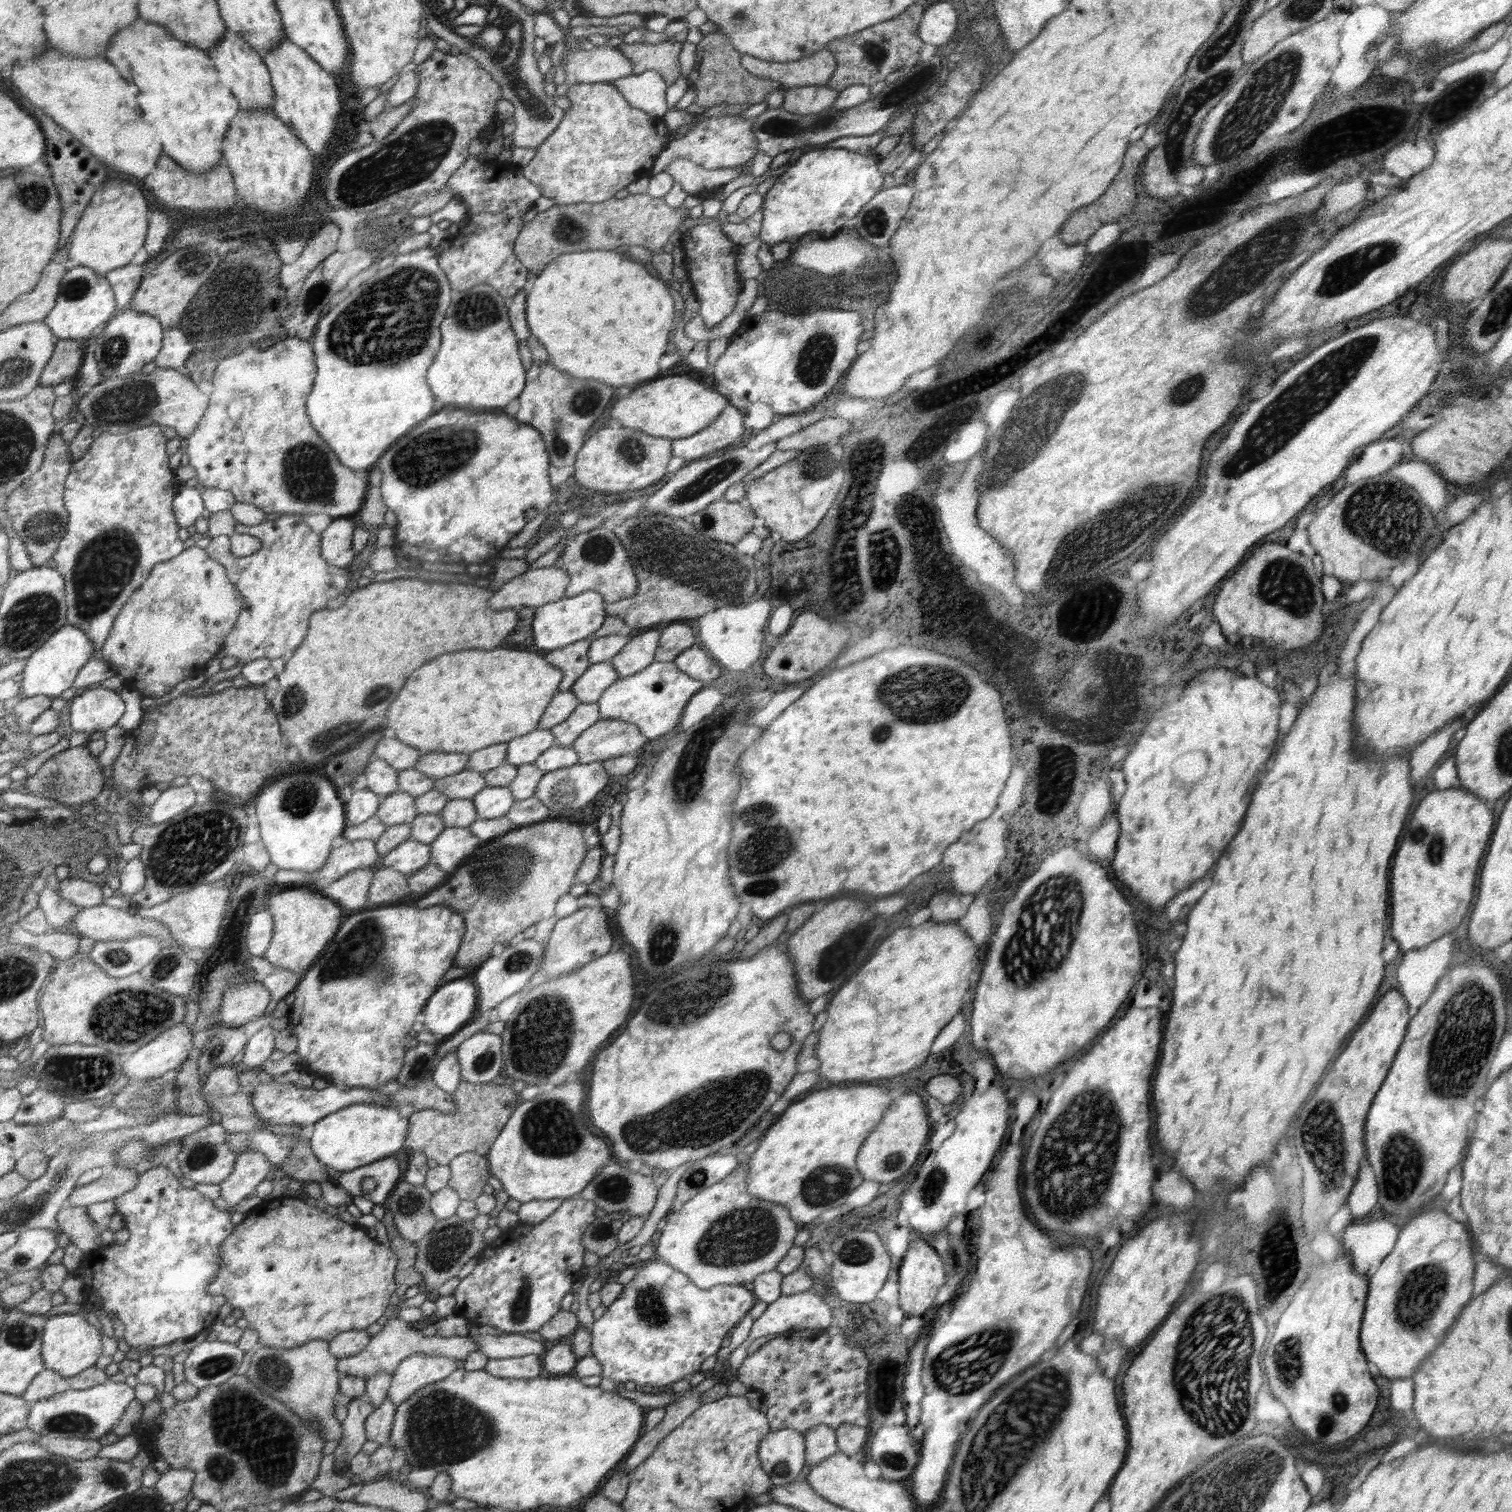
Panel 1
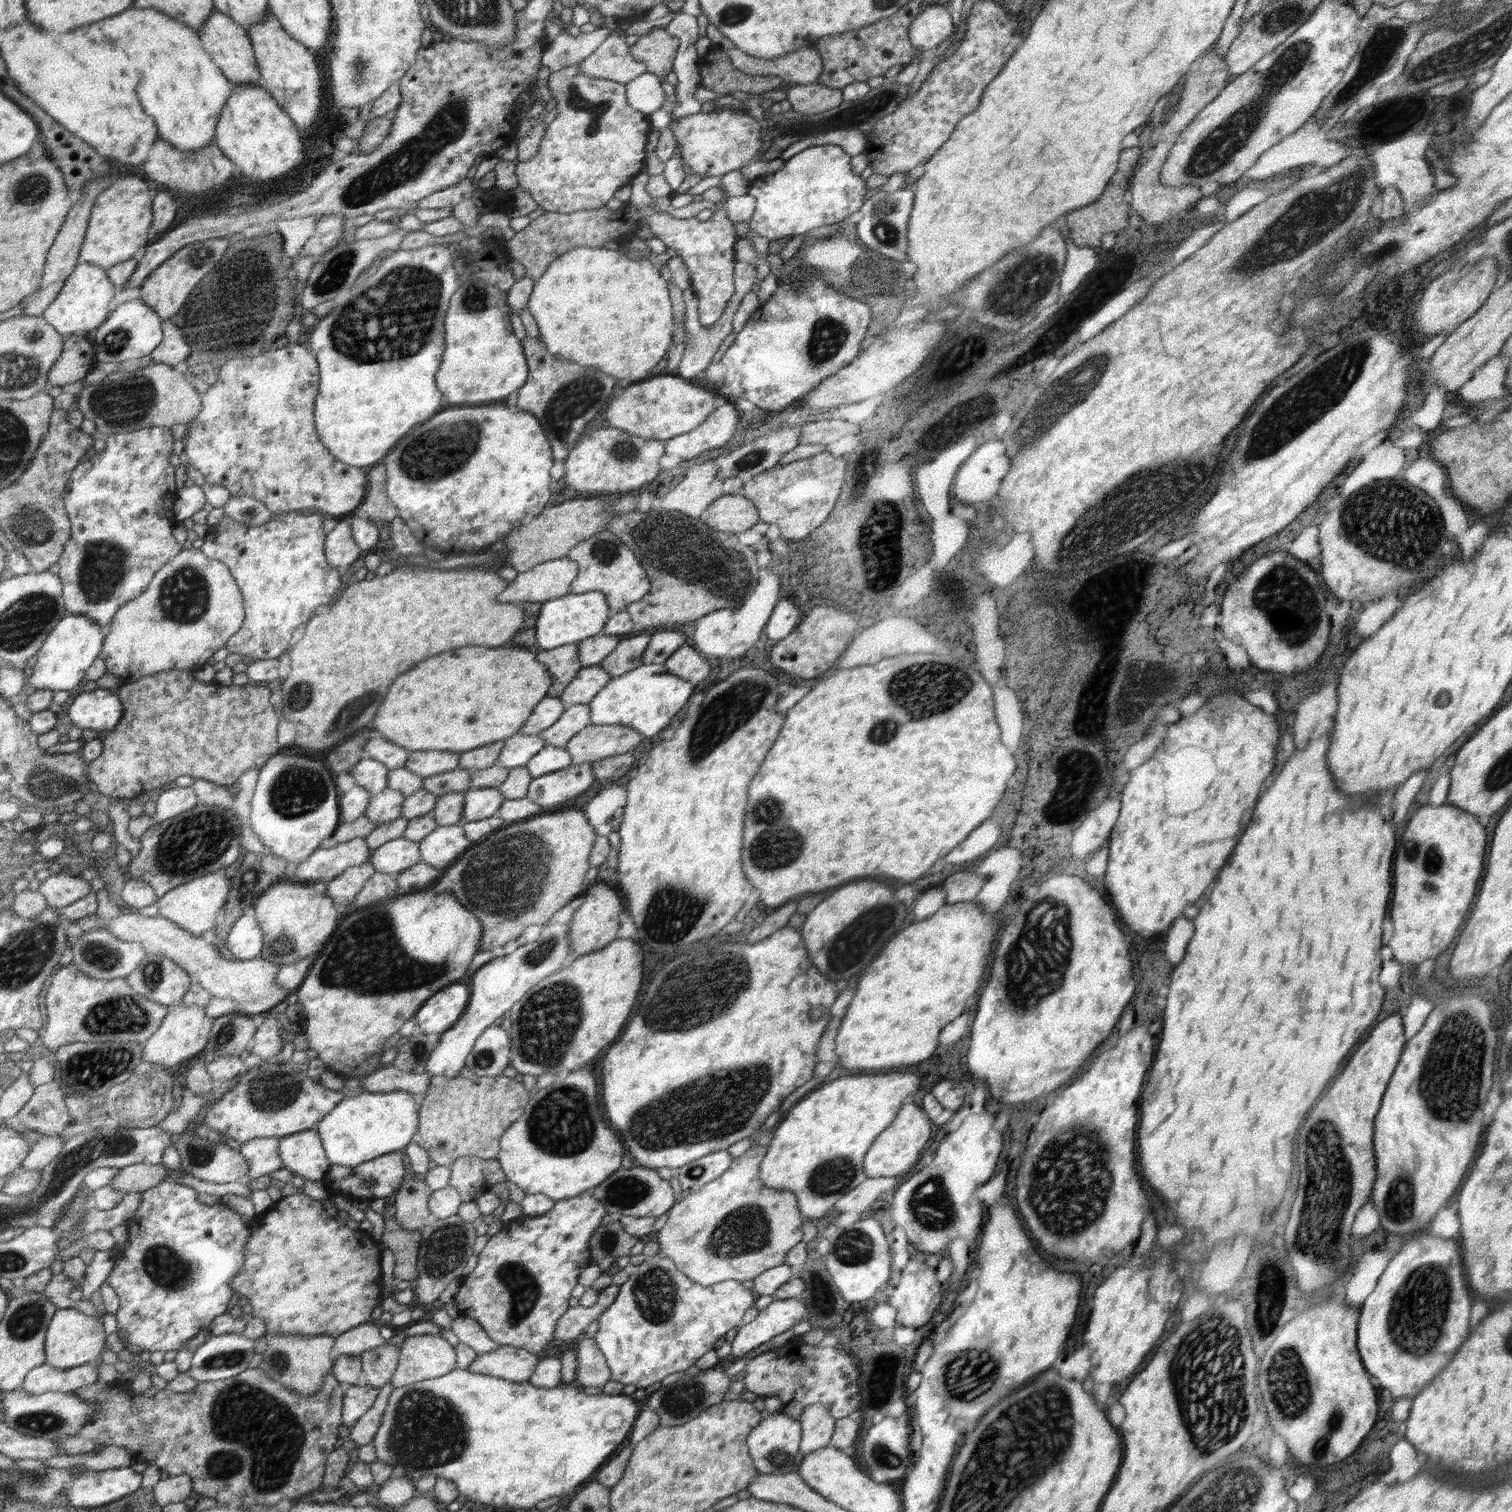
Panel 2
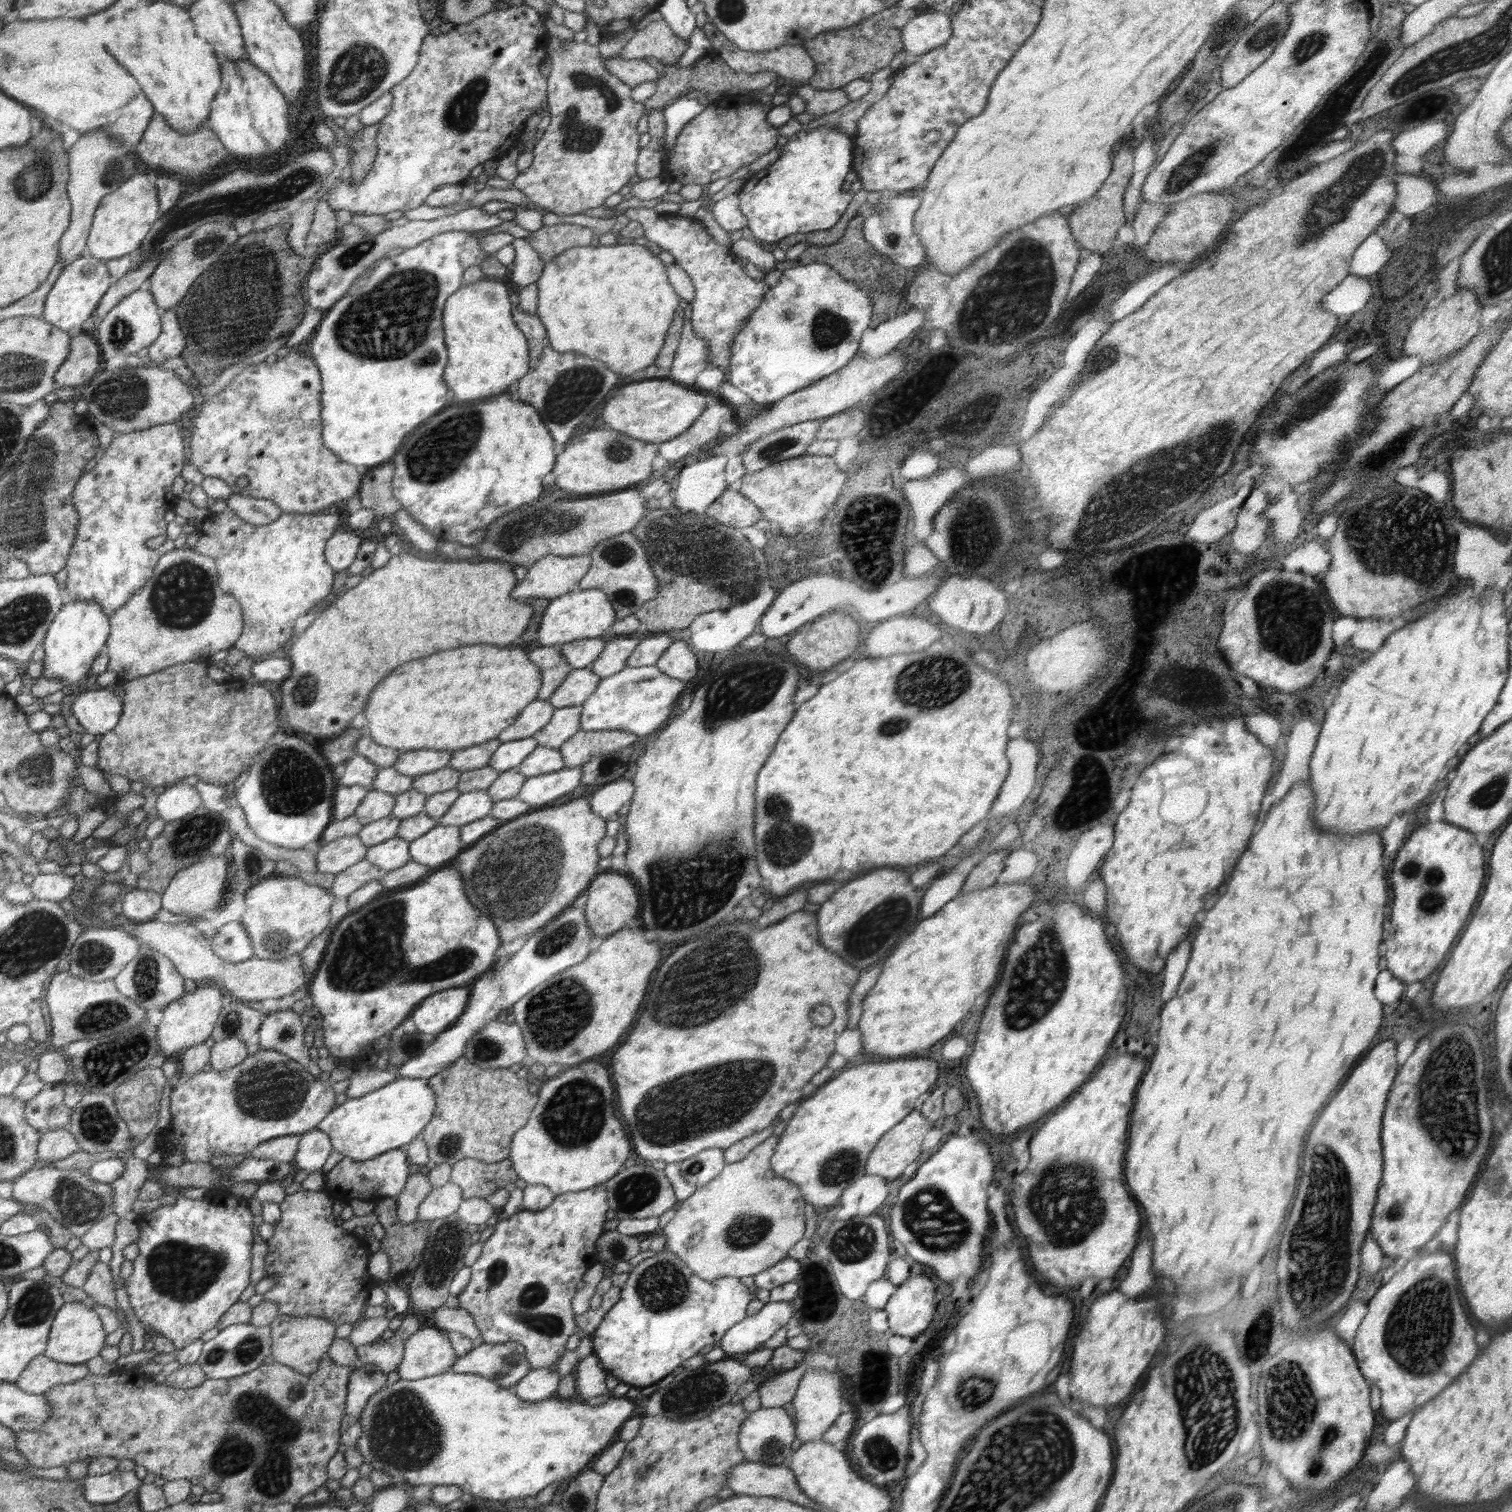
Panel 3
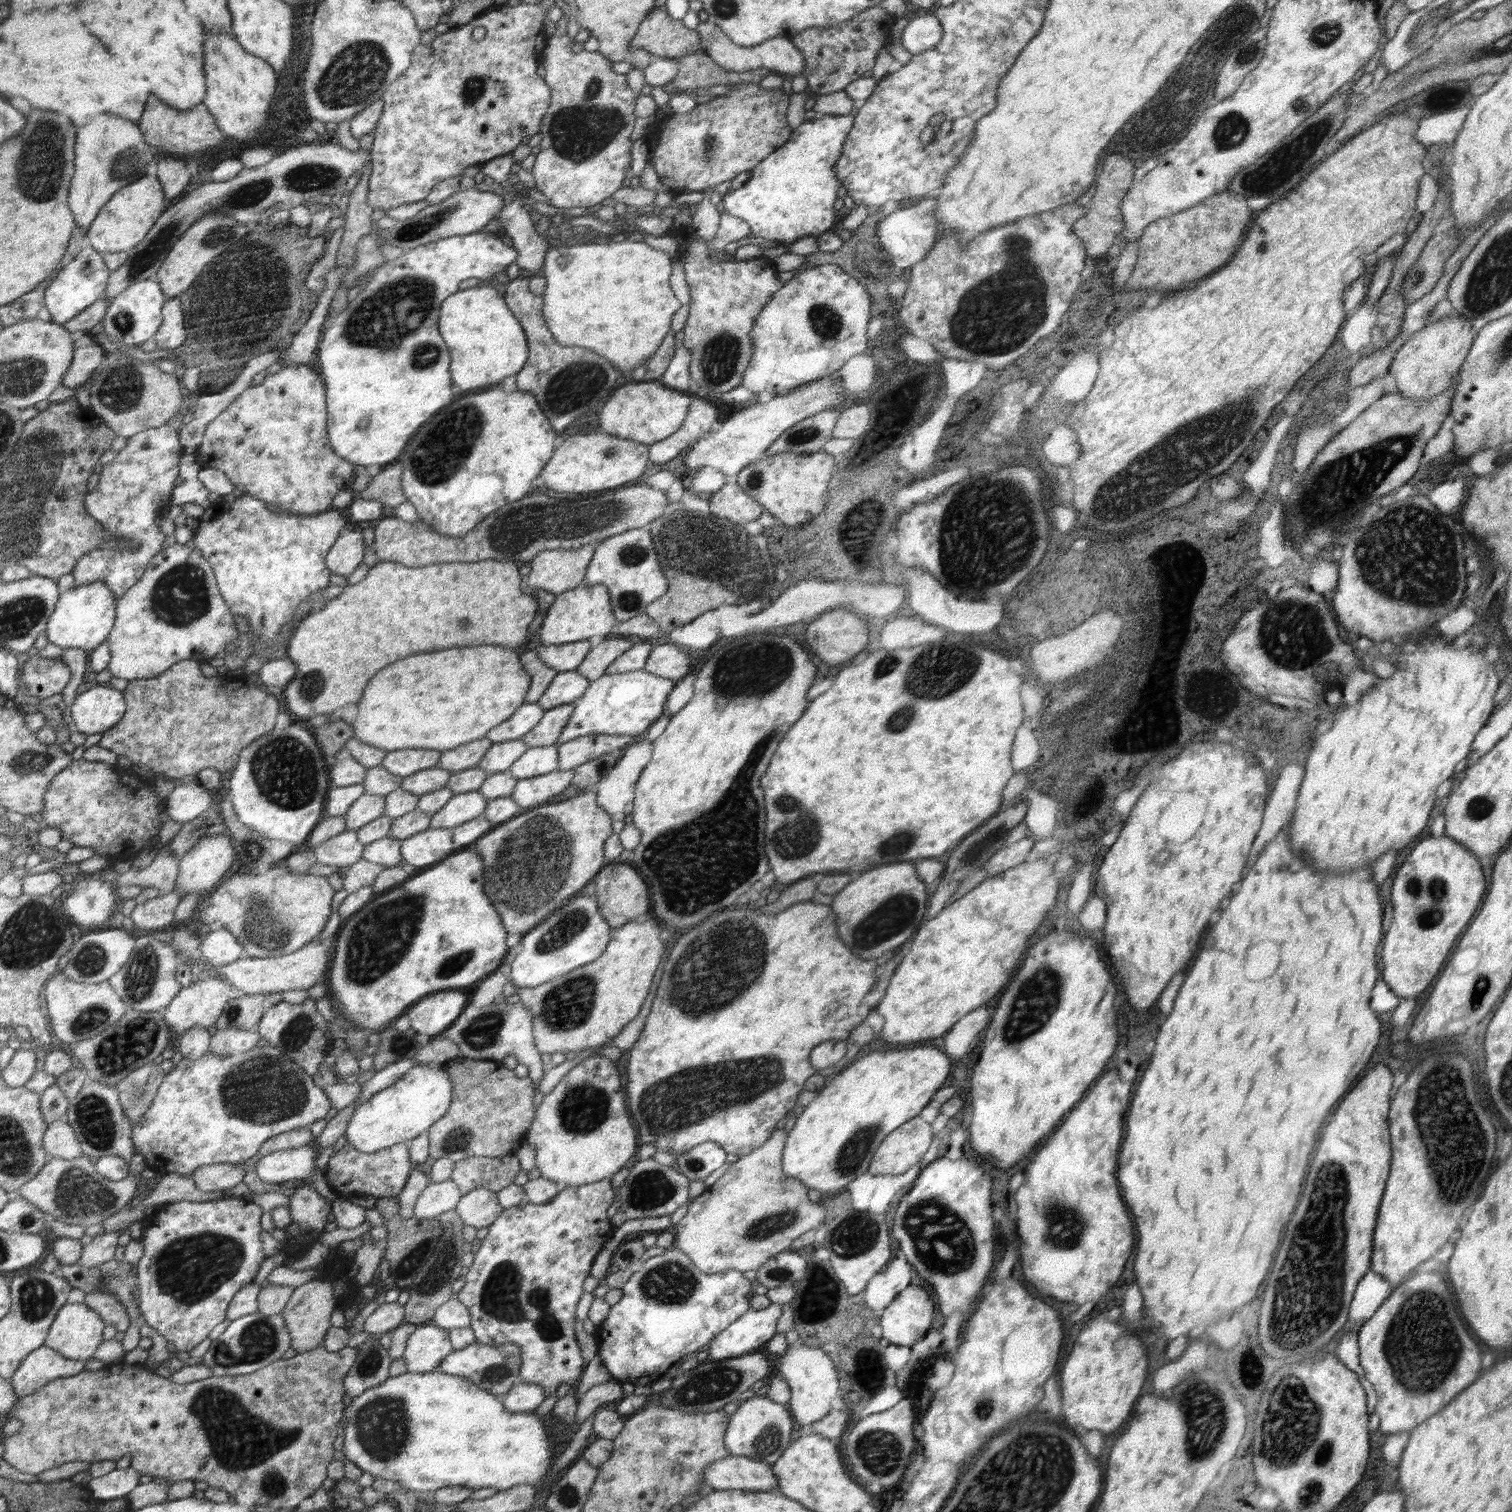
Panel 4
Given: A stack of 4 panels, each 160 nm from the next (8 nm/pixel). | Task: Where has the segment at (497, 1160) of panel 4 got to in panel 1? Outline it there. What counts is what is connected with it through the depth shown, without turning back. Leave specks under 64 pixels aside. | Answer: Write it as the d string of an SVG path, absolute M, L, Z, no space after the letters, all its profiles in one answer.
M476 1152L460 1154L448 1164L451 1170L447 1186L453 1188L462 1201L475 1200L484 1193L487 1185L489 1162L485 1155Z

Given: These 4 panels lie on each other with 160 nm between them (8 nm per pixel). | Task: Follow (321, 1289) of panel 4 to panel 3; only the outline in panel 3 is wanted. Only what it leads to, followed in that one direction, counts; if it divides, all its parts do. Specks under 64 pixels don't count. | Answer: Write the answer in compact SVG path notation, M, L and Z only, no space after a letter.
M279 1314L270 1324L273 1332L273 1353L276 1363L280 1363L299 1373L309 1375L319 1368L318 1363L327 1358L328 1347L334 1340L337 1326L328 1319L305 1316L295 1317L289 1314Z

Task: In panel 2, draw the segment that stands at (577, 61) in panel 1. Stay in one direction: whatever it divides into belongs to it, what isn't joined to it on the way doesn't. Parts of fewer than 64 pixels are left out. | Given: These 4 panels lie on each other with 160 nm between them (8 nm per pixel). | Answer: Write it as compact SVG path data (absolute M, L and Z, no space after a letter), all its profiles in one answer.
M613 30L611 33L605 42L602 42L579 63L580 74L588 76L588 78L606 79L626 85L646 73L647 68L644 62L638 62L631 57L629 53L630 41L627 36L624 36L624 31Z

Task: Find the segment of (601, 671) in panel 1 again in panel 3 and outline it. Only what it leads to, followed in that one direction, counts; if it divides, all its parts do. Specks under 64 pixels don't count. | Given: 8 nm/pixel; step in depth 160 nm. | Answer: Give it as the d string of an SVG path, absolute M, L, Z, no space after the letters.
M589 667L572 669L570 676L547 700L556 709L581 705L595 692L601 680L600 675Z

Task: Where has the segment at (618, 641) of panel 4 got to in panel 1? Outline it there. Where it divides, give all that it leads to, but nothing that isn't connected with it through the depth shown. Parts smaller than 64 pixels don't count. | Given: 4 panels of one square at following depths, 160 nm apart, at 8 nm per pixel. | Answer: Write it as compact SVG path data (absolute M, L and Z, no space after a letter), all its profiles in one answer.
M647 629L643 633L634 635L625 649L622 649L609 663L619 673L619 678L636 674L646 669L655 661L655 652L659 648L659 638L662 629Z

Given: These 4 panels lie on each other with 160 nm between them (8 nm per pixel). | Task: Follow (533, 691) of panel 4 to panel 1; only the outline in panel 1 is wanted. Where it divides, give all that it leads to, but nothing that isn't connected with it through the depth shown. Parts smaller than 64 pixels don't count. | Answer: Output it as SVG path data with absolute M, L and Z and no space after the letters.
M584 639L572 645L546 652L544 659L547 659L552 666L563 670L563 680L559 684L559 692L571 690L571 686L583 676L590 668L590 659L587 657L590 652L592 639Z

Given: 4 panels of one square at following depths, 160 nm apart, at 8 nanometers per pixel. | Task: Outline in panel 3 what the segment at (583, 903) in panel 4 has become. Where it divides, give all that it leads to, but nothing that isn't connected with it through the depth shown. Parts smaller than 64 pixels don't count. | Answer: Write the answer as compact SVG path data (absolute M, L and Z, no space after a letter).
M583 907L563 910L550 924L530 934L522 950L508 959L500 972L495 974L493 980L486 974L482 975L480 982L476 982L476 985L470 988L472 997L468 1009L464 1011L464 1017L460 1017L451 1029L436 1036L435 1042L432 1042L424 1052L400 1065L395 1072L397 1076L400 1079L402 1077L429 1079L446 1069L451 1062L464 1057L467 1042L474 1038L485 1024L502 1017L516 1002L536 989L536 986L552 979L564 970L571 969L571 966L587 960L589 954L592 953L590 950L592 938L593 932L589 927Z

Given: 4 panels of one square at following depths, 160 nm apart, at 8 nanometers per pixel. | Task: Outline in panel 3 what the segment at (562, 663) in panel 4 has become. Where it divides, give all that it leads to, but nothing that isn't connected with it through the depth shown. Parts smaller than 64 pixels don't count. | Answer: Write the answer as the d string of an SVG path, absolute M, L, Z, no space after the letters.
M600 636L563 644L561 650L563 657L573 669L582 669L590 666L607 648L607 644L608 640Z

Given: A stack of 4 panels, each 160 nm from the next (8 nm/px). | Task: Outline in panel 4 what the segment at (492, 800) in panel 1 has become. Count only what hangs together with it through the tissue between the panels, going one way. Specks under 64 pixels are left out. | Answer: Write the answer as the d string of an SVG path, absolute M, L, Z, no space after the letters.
M478 791L455 794L438 812L431 815L430 828L452 828L480 817L489 799Z

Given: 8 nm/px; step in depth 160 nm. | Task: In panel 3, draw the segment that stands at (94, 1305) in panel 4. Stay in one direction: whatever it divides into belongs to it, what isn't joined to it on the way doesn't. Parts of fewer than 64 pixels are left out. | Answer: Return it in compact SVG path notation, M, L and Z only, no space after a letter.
M96 1264L96 1267L90 1271L82 1290L88 1294L87 1302L91 1304L100 1304L110 1309L118 1307L113 1274L106 1264Z

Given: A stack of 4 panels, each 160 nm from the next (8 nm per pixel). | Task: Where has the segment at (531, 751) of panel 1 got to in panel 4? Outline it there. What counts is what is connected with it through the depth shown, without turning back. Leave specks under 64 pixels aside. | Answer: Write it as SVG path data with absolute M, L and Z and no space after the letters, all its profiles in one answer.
M521 738L500 743L492 743L477 766L486 772L487 776L496 772L509 770L510 766L528 750L528 746Z

